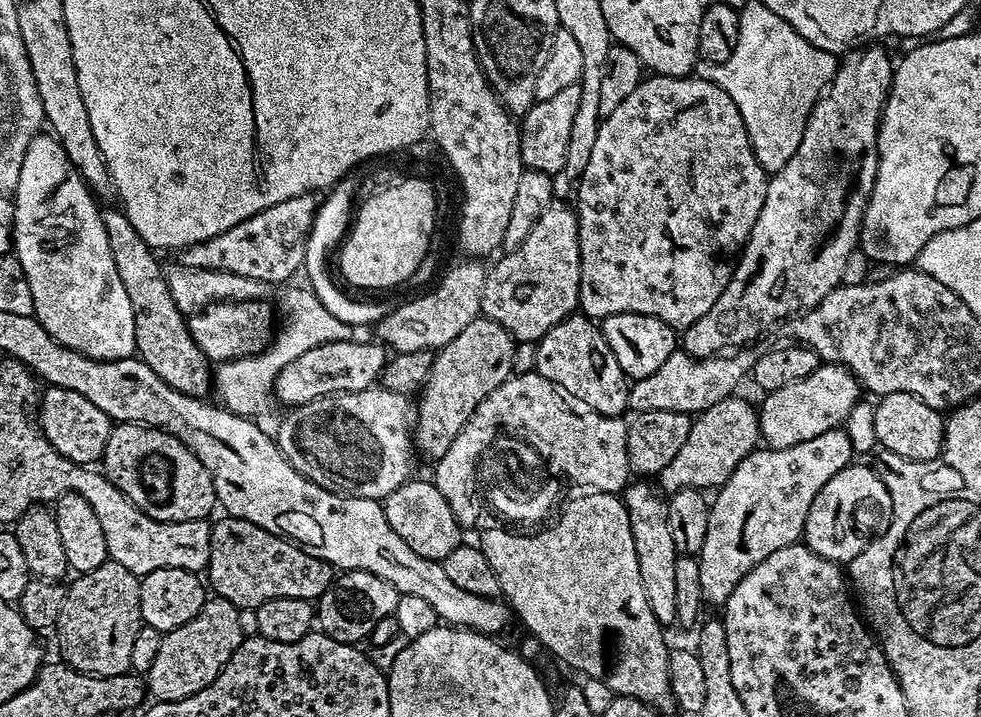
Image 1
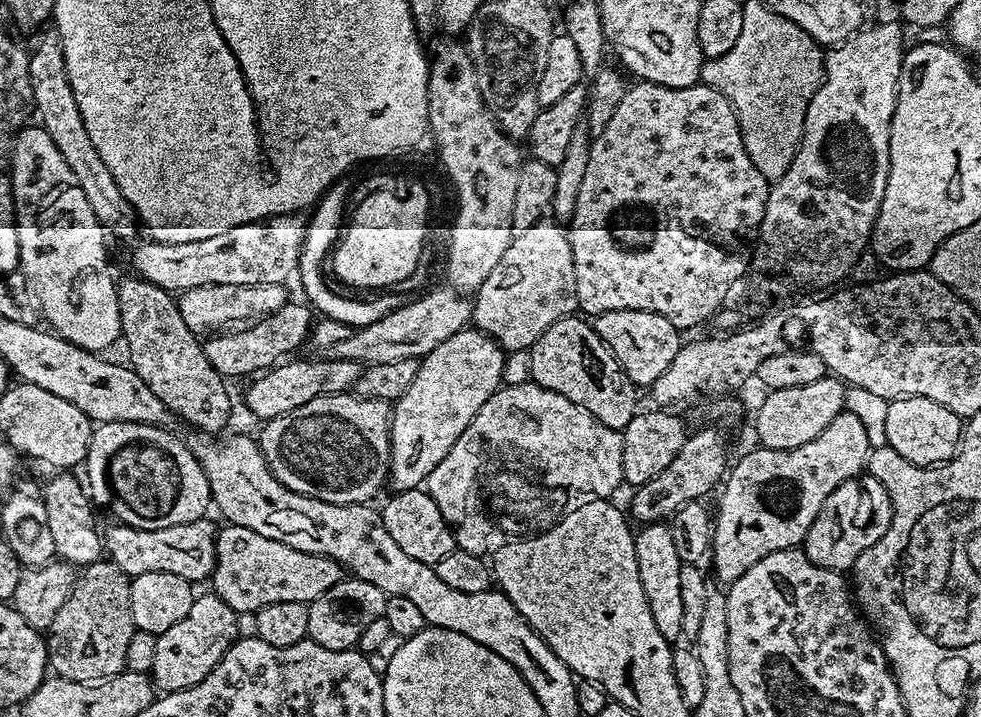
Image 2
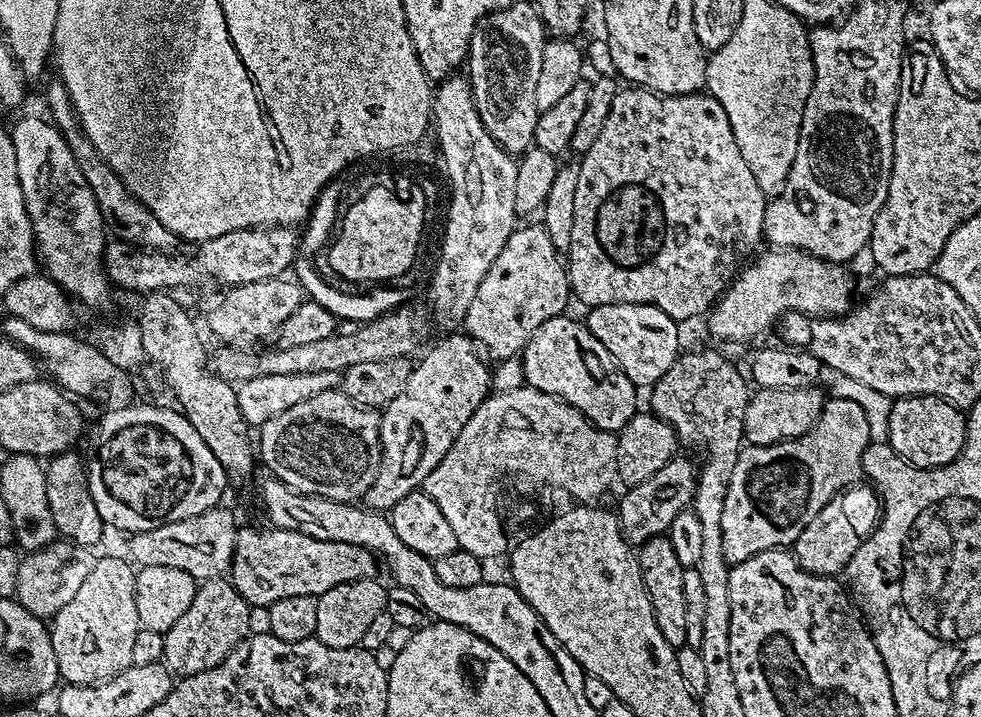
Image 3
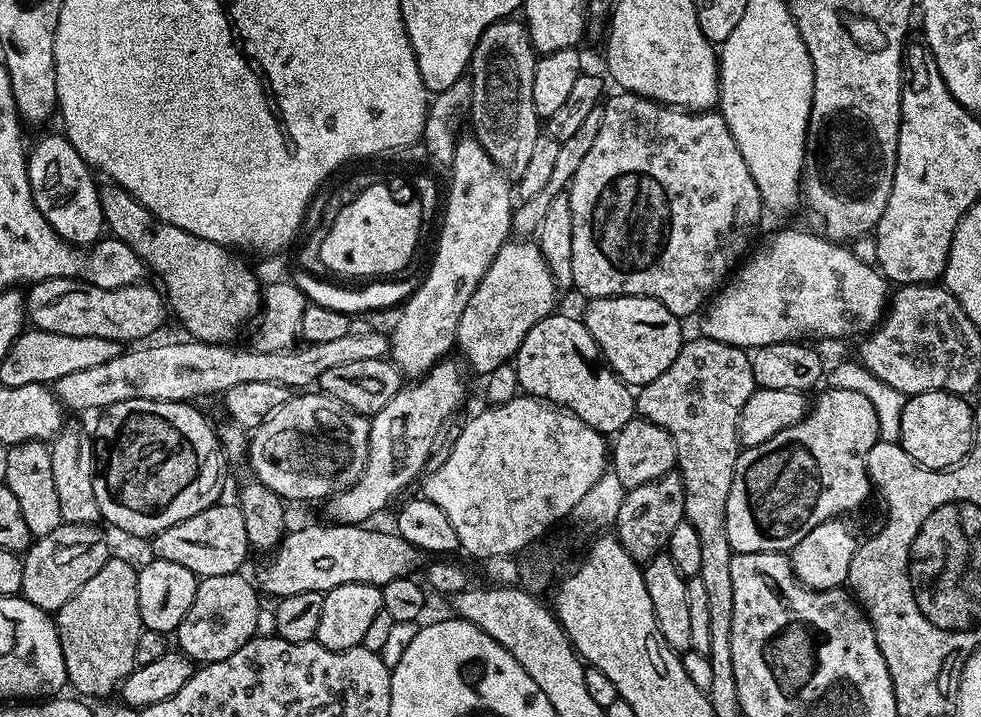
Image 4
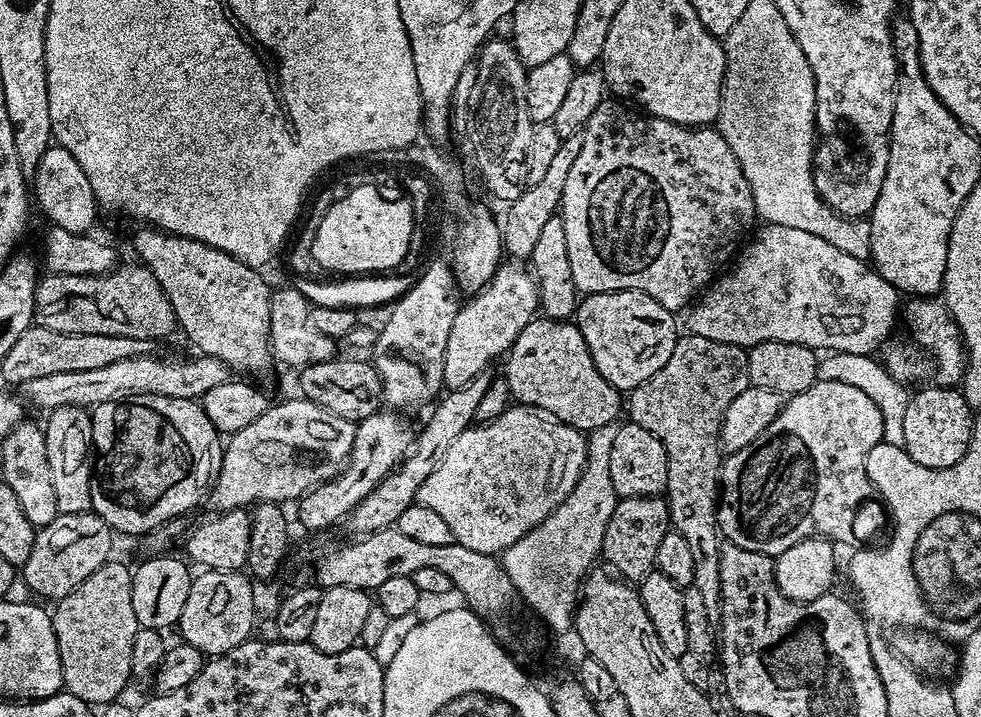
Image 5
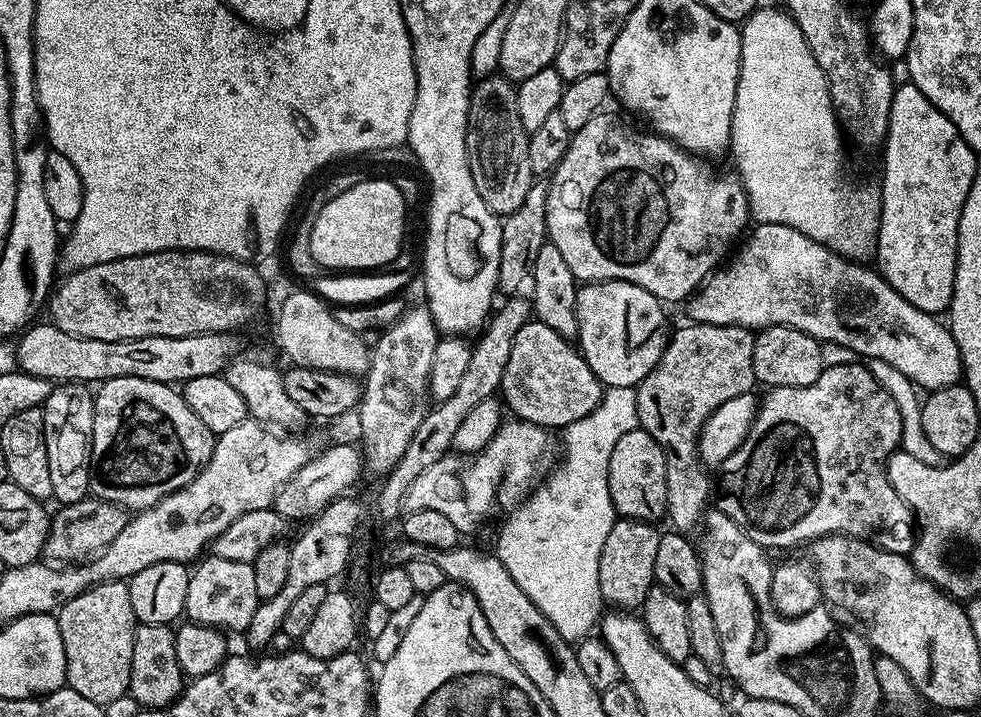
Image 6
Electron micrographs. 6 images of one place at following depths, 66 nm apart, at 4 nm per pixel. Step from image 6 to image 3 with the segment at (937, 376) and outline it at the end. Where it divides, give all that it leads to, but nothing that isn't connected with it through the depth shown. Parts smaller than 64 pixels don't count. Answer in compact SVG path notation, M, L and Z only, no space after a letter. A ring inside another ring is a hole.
M768 250L765 256L759 256L741 267L736 279L707 313L710 335L720 340L752 340L793 312L817 318L841 317L853 310L856 280L845 265L831 264L809 252L795 250Z

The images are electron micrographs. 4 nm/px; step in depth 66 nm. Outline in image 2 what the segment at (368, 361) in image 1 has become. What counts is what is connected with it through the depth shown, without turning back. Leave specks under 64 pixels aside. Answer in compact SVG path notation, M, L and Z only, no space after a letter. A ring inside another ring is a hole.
M292 358L279 366L273 366L251 381L253 384L248 390L248 408L260 422L273 420L275 416L282 414L290 414L290 410L298 410L298 406L306 406L306 402L319 396L355 389L356 379L362 371L361 365L352 360L296 359L300 358Z

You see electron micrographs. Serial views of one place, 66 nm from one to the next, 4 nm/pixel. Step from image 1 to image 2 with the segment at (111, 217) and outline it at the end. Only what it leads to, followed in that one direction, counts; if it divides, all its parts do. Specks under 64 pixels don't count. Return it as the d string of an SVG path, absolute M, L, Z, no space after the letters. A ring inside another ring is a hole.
M132 274L117 283L122 338L128 344L129 365L173 414L185 416L204 432L223 433L232 416L232 400L222 377L208 361L197 333L182 322L179 301L164 288Z

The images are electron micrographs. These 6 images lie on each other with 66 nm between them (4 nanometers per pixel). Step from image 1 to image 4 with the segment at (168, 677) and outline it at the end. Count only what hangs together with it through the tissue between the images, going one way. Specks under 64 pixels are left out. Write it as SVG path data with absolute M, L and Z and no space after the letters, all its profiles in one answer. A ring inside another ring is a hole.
M231 572L206 576L197 583L194 602L174 633L175 647L189 660L200 666L222 662L222 658L230 658L234 650L256 635L255 626L262 601L259 600L257 585L249 577L248 580L244 574Z

